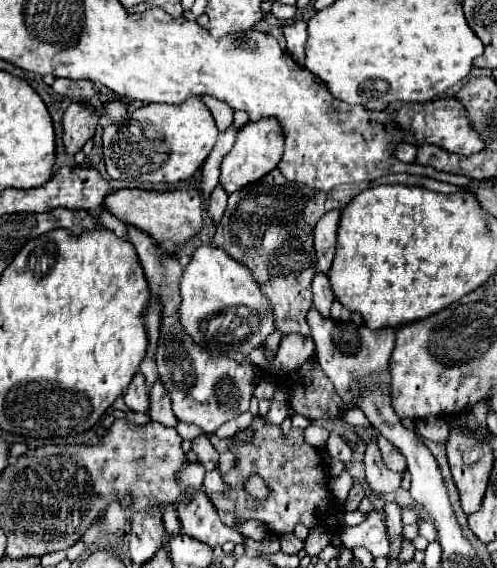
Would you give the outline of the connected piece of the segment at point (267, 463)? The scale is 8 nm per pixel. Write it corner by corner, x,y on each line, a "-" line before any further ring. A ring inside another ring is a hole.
255,416
253,422
249,424
249,428
253,430
251,440
235,442
231,452
237,452
237,464
227,474
223,474
223,480
233,488
233,492
227,496
211,494
211,502
215,504
221,520
233,528
235,518
239,518
239,520
253,518
253,520
263,522
273,534
285,536
285,534
291,534
297,524
305,524
307,528
319,526
321,524
319,514
321,514
325,528
329,532
337,534
343,524
345,512
357,510
361,500
367,496
367,490
363,488
363,484
359,480
353,480
353,488
349,490
345,504
339,504
329,488
331,476
327,474
327,470
323,466
319,450
305,444
303,430
293,428
287,436
283,436
281,428
277,424
265,422
261,416
-
253,474
259,474
269,488
269,496
265,500
251,498
249,492
245,490
245,484
247,484
249,476
253,476

